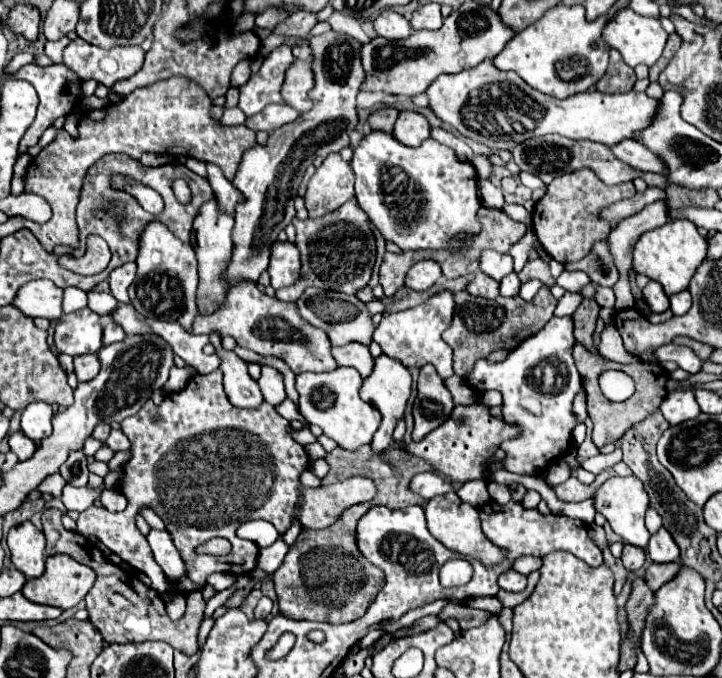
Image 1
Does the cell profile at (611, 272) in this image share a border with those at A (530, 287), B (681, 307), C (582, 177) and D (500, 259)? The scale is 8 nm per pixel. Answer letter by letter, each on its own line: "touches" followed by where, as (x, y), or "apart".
A: apart
B: apart
C: touches (589, 251)
D: apart

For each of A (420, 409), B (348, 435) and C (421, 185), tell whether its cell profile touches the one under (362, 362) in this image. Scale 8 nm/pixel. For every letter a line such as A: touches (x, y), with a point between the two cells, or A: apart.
A: apart
B: touches (353, 368)
C: apart

